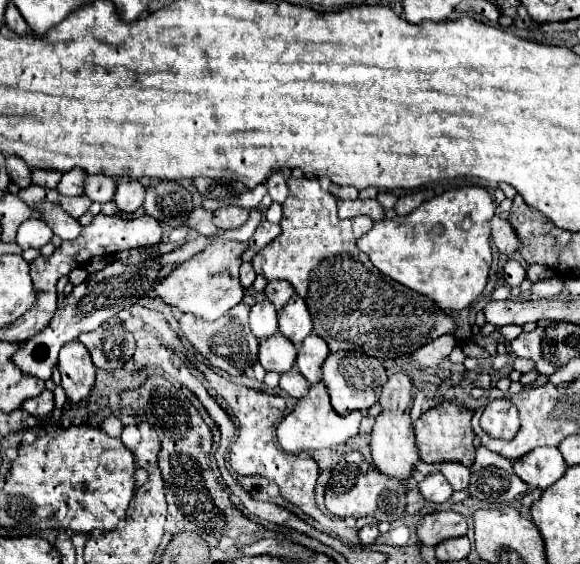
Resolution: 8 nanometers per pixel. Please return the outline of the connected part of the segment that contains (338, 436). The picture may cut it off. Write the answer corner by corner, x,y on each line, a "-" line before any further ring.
316,383
316,385
312,385
310,393
298,401
296,409
282,419
282,423
276,429
276,435
278,435
278,441
284,451
302,453
302,451
336,447
336,445
346,443
350,437
354,437
358,433
360,421
362,421
360,411
354,411
348,417
336,415
336,411
332,411
332,405
328,403
328,391
324,391
324,383

